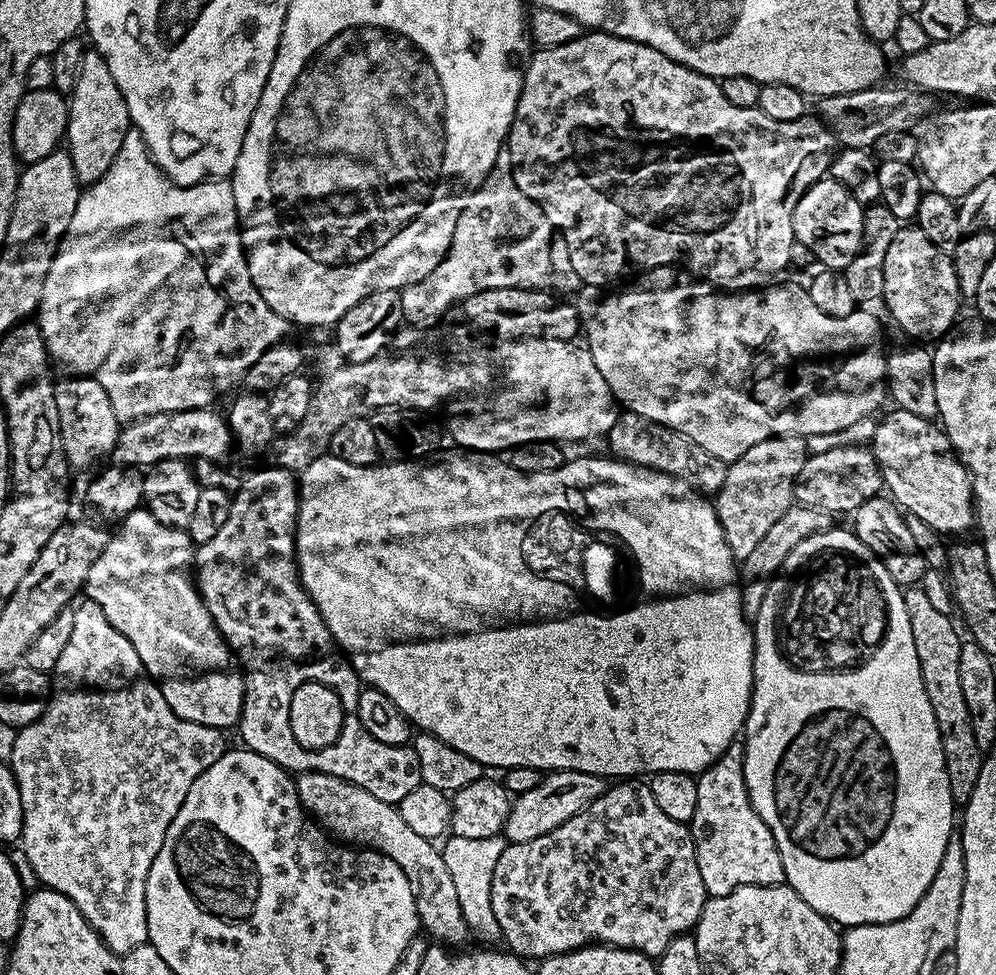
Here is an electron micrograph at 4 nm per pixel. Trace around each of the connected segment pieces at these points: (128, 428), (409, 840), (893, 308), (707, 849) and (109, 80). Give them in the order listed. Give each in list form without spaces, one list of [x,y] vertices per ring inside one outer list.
[[[215,407],[191,408],[177,412],[163,412],[150,414],[137,420],[129,420],[120,429],[120,436],[116,439],[116,446],[110,453],[110,460],[116,466],[151,466],[163,460],[224,460],[234,452],[232,431],[228,428],[227,419],[216,413]]]
[[[301,772],[295,777],[295,782],[300,805],[325,832],[349,846],[363,846],[380,852],[402,866],[414,890],[421,929],[425,933],[428,931],[427,935],[433,941],[445,946],[463,945],[460,943],[470,936],[470,929],[462,906],[458,904],[450,870],[446,870],[444,853],[403,820],[397,805],[382,802],[382,798],[374,798],[370,790],[362,790],[362,786],[354,786],[354,782],[330,774]]]
[[[915,226],[901,227],[900,232],[894,237],[890,250],[886,253],[886,286],[882,304],[888,307],[892,320],[908,336],[913,336],[913,341],[928,342],[924,340],[939,341],[953,331],[957,323],[956,315],[960,312],[960,287],[958,274],[952,265],[949,253],[938,250],[926,234]]]
[[[743,743],[731,744],[709,768],[699,773],[696,785],[698,786],[698,807],[694,810],[690,831],[692,841],[696,843],[698,870],[702,873],[702,882],[706,886],[709,897],[725,896],[742,886],[770,886],[785,883],[782,854],[778,854],[774,834],[770,834],[766,822],[762,822],[762,818],[750,802],[744,777]]]
[[[94,50],[85,51],[74,90],[67,101],[66,151],[74,162],[76,179],[87,186],[98,182],[98,178],[110,170],[110,162],[114,162],[118,150],[122,150],[122,138],[126,138],[130,127],[126,98],[122,98],[122,90],[118,90],[118,82],[114,82],[110,66],[106,66],[106,58],[102,58],[102,54]]]

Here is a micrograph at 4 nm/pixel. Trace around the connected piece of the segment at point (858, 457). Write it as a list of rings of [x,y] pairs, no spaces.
[[[860,445],[838,446],[837,449],[830,449],[822,453],[809,455],[808,460],[802,466],[802,474],[798,474],[794,486],[794,500],[797,504],[804,504],[807,508],[817,508],[829,514],[835,512],[855,513],[862,502],[881,495],[882,477],[880,467],[874,458],[871,447]]]

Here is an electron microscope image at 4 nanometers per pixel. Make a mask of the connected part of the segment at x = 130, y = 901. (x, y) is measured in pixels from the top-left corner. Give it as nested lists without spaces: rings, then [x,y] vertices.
[[[84,598],[75,605],[74,627],[70,633],[70,639],[66,641],[66,646],[62,649],[62,654],[58,657],[58,666],[54,666],[54,670],[50,674],[50,695],[46,710],[42,714],[42,718],[38,718],[34,722],[27,724],[26,727],[19,729],[14,738],[14,750],[12,751],[10,767],[14,778],[18,782],[18,794],[22,794],[22,834],[20,835],[18,844],[30,860],[30,865],[33,867],[33,872],[37,875],[39,883],[45,888],[52,888],[58,894],[66,894],[66,898],[70,898],[70,902],[74,902],[74,906],[78,906],[82,918],[86,918],[88,925],[98,933],[106,947],[119,957],[124,957],[128,951],[132,951],[135,947],[148,943],[146,878],[150,874],[150,866],[154,866],[154,858],[158,858],[158,850],[162,850],[162,842],[166,842],[166,830],[170,830],[170,822],[174,822],[174,814],[178,814],[178,810],[182,810],[182,802],[186,802],[186,794],[190,794],[190,786],[194,786],[194,782],[199,776],[207,768],[214,766],[214,762],[218,762],[218,758],[222,758],[222,754],[226,751],[224,736],[225,733],[221,729],[215,728],[214,726],[202,726],[198,722],[186,722],[182,718],[178,718],[178,714],[174,714],[174,710],[170,710],[166,698],[162,698],[162,690],[156,685],[155,680],[148,675],[143,662],[138,658],[138,650],[134,650],[134,646],[130,646],[128,639],[122,634],[118,634],[118,630],[114,630],[114,626],[110,626],[110,618],[106,618],[106,614],[102,614],[102,606],[98,606],[98,602]]]

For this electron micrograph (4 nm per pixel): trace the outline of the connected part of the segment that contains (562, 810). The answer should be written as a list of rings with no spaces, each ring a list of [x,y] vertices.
[[[582,770],[549,771],[538,782],[538,786],[534,786],[534,790],[526,790],[513,799],[512,809],[506,818],[502,835],[508,844],[534,842],[534,838],[542,838],[542,834],[550,834],[550,830],[558,830],[562,822],[570,822],[574,814],[586,811],[590,802],[594,802],[609,787],[609,781],[598,774],[590,774]]]

